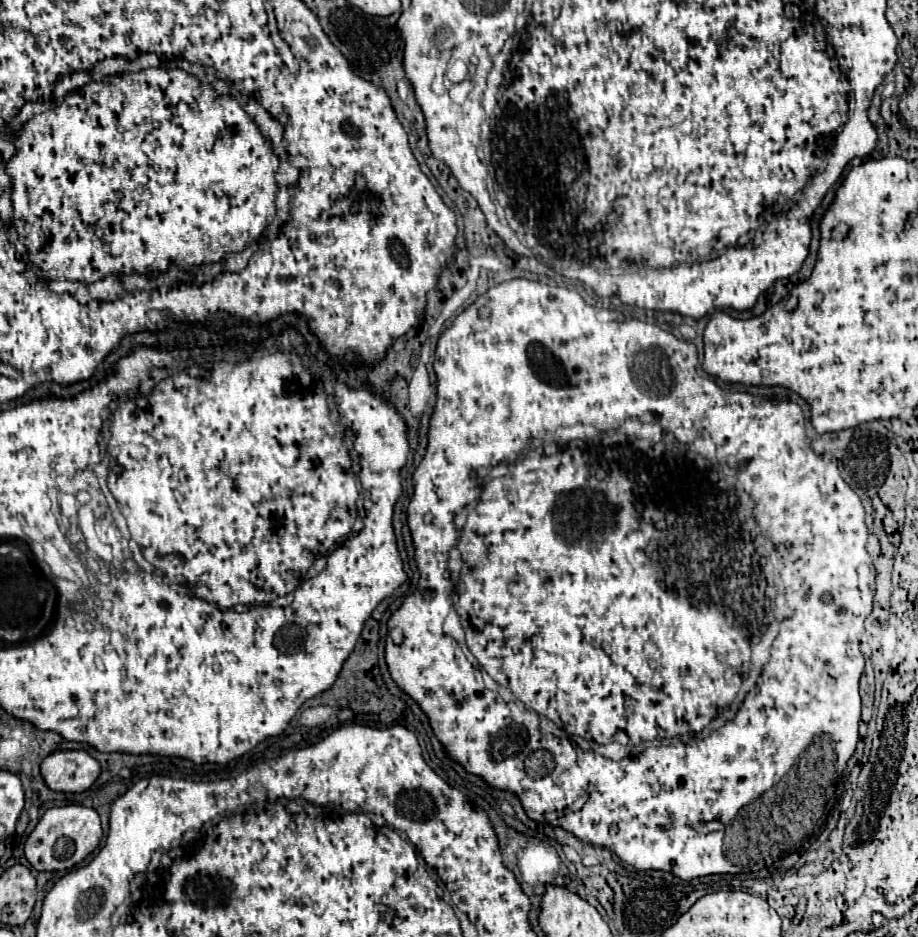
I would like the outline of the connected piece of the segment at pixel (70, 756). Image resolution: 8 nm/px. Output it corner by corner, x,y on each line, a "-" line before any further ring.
56,751
42,765
42,777
52,791
82,793
100,775
100,765
86,751

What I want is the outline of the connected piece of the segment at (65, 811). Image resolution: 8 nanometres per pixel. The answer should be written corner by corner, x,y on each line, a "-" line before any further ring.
80,805
52,807
44,813
36,829
30,833
24,847
24,855
36,871
64,871
84,861
100,845
100,839
102,839
102,827
100,827
100,817
94,809

